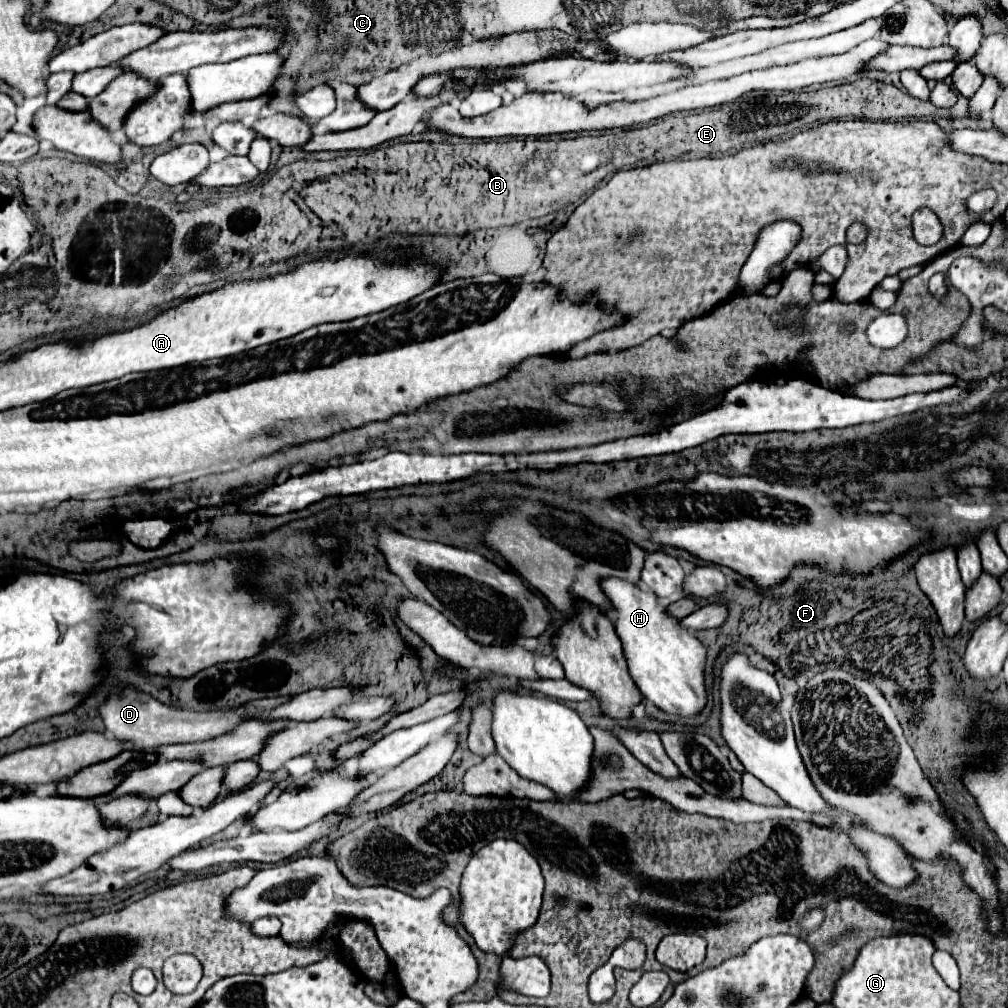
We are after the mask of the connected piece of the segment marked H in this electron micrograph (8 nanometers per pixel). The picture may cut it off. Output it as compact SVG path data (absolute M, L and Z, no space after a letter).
M604 577L600 581L602 593L612 605L614 627L622 641L622 651L630 669L630 675L640 693L656 707L674 715L696 715L706 705L704 689L704 661L706 649L692 637L680 619L672 617L656 599L656 595L644 591L640 585L618 577Z

